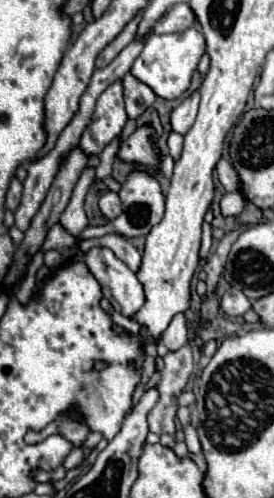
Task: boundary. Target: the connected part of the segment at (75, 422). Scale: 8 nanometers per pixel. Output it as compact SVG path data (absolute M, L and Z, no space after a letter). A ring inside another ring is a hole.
M70 410L70 412L60 414L52 424L48 424L40 432L28 430L26 432L26 444L38 444L52 434L62 434L68 442L72 442L72 446L78 448L84 444L86 436L90 434L90 428L86 426L86 420L82 418L82 414L78 410Z

